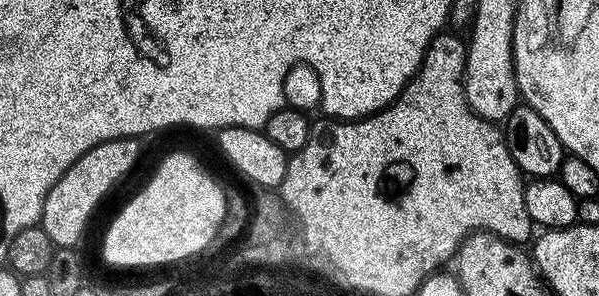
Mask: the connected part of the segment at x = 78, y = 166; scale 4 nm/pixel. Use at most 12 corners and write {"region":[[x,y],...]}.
{"region":[[140,142],[85,151],[49,191],[41,227],[75,247],[95,208],[139,161]]}

